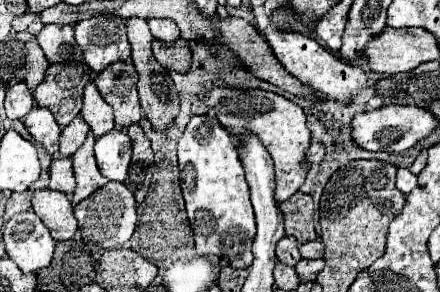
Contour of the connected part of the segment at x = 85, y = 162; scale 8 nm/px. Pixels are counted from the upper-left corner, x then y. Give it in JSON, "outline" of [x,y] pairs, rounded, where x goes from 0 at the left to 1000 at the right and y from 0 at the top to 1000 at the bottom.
{"outline":[[[205,455],[195,469],[195,483],[186,490],[186,503],[164,531],[164,579],[168,579],[168,606],[173,606],[173,647],[164,661],[164,695],[168,702],[177,702],[205,661],[214,661],[218,647],[227,647],[245,627],[245,613],[236,613],[227,599],[227,579],[218,572],[218,545],[209,531],[214,483],[218,476]]]}

